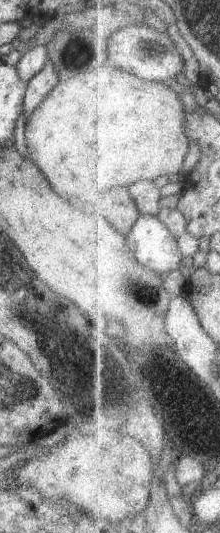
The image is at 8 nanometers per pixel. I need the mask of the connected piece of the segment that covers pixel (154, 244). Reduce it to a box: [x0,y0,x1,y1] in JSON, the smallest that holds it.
[129,214,184,277]

